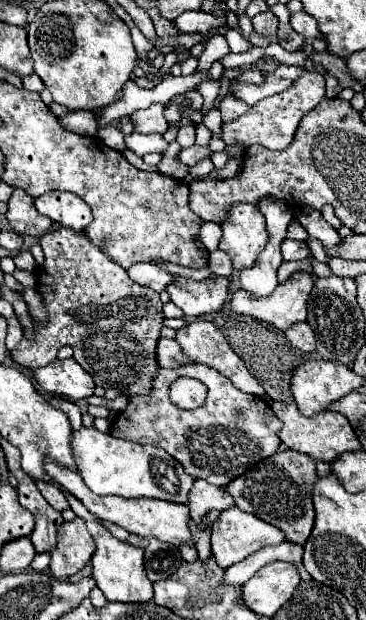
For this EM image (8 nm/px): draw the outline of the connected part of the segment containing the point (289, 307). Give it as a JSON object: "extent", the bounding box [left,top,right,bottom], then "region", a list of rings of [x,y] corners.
{"extent":[232,271,312,331],"region":[[[296,271],[294,275],[290,275],[284,283],[278,283],[278,287],[274,289],[272,295],[268,297],[252,297],[248,291],[240,289],[232,295],[232,311],[240,313],[240,315],[250,315],[256,319],[262,319],[266,323],[274,323],[274,327],[286,331],[292,323],[298,321],[306,321],[306,303],[308,303],[308,295],[312,291],[312,277],[304,271]]]}

